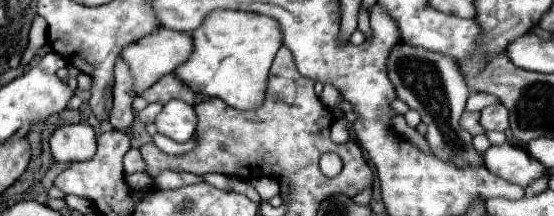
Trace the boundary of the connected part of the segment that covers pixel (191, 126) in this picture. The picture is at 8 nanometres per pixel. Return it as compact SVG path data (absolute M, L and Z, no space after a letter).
M170 100L156 116L154 124L160 134L176 142L188 142L196 132L198 116L192 104L186 104L182 100Z

